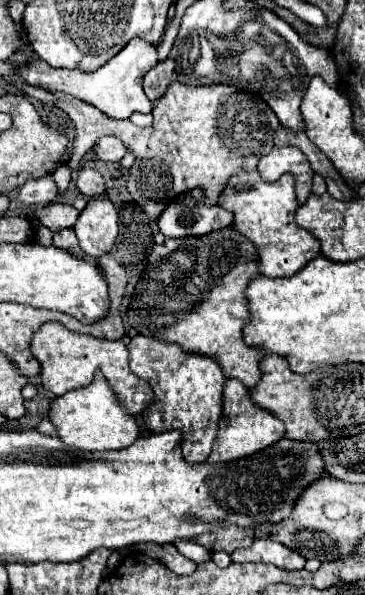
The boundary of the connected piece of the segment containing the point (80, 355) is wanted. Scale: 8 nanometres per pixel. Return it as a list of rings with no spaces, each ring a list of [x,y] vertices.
[[[46,322],[42,324],[30,340],[30,352],[40,362],[40,384],[52,392],[54,396],[62,396],[68,390],[88,386],[100,370],[110,384],[110,388],[116,392],[120,404],[128,410],[128,414],[138,416],[150,402],[152,402],[152,388],[146,380],[140,380],[128,366],[128,350],[126,344],[120,340],[102,340],[86,334],[68,332],[62,324]]]

